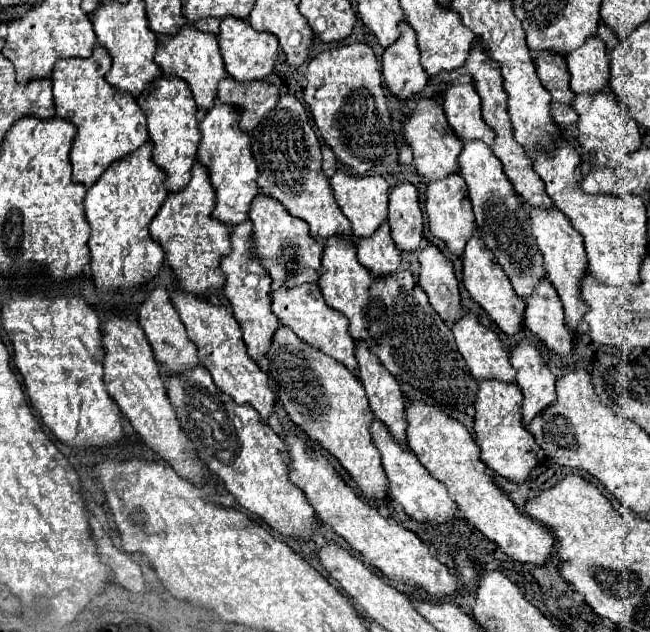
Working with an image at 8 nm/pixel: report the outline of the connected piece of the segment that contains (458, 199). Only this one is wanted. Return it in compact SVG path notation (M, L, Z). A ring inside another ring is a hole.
M453 173L441 181L431 181L427 185L427 201L425 201L425 209L427 209L427 217L429 217L429 229L435 237L443 239L443 243L447 245L447 249L461 257L465 243L469 241L469 237L473 235L473 227L475 227L475 217L473 217L473 209L469 203L469 195L467 195L467 185L463 181L463 177L459 173Z

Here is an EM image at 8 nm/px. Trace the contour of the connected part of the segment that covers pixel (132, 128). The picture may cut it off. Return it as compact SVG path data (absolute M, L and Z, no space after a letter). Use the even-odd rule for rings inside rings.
M97 45L89 59L59 59L51 75L57 117L77 127L69 153L69 161L73 165L73 183L81 183L87 189L111 163L121 161L149 141L145 113L141 107L129 93L119 93L105 81L109 65L109 53Z

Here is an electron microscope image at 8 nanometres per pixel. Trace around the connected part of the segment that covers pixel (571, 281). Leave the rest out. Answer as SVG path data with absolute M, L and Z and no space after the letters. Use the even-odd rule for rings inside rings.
M523 205L531 217L535 241L545 257L545 271L551 285L557 289L557 295L565 309L565 323L571 331L579 329L583 315L587 313L587 305L581 301L581 281L587 273L587 253L583 249L583 237L573 229L569 219L557 209L537 209L531 205Z

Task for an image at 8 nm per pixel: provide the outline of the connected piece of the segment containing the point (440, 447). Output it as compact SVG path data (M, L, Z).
M417 399L407 403L409 447L425 465L425 469L447 487L451 499L459 505L459 515L467 519L469 525L479 529L487 539L497 543L501 551L515 561L537 567L545 565L553 551L555 537L537 521L521 515L517 507L493 483L487 465L479 457L479 445L473 441L471 433L461 423L435 407L429 407Z

